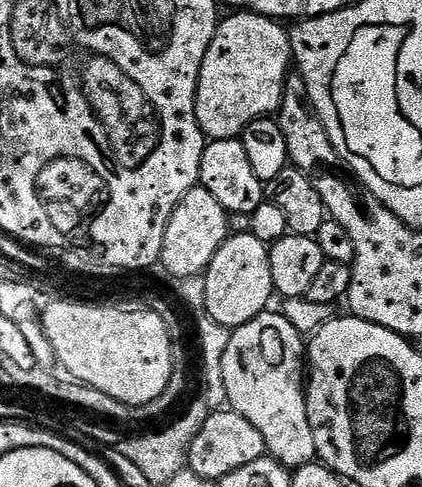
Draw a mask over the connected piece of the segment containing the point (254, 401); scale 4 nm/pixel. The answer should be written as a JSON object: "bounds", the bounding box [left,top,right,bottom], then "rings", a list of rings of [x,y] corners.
{"bounds":[221,310,317,470],"rings":[[[266,310],[245,325],[232,329],[227,350],[221,359],[225,387],[223,396],[229,399],[228,407],[243,414],[243,418],[247,418],[247,422],[251,422],[251,426],[263,434],[266,453],[290,470],[317,460],[315,434],[311,434],[311,422],[307,418],[306,385],[303,383],[303,361],[306,356],[307,344],[302,333],[297,332],[280,311]]]}

